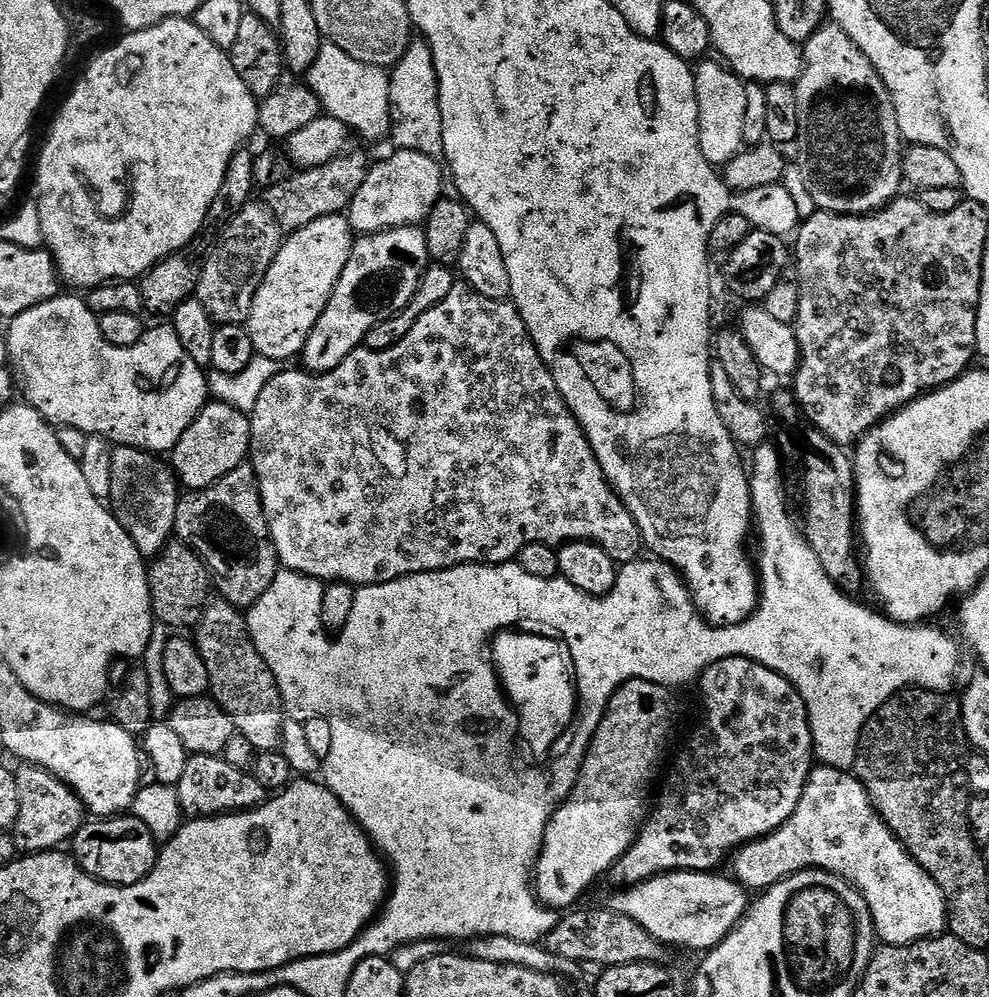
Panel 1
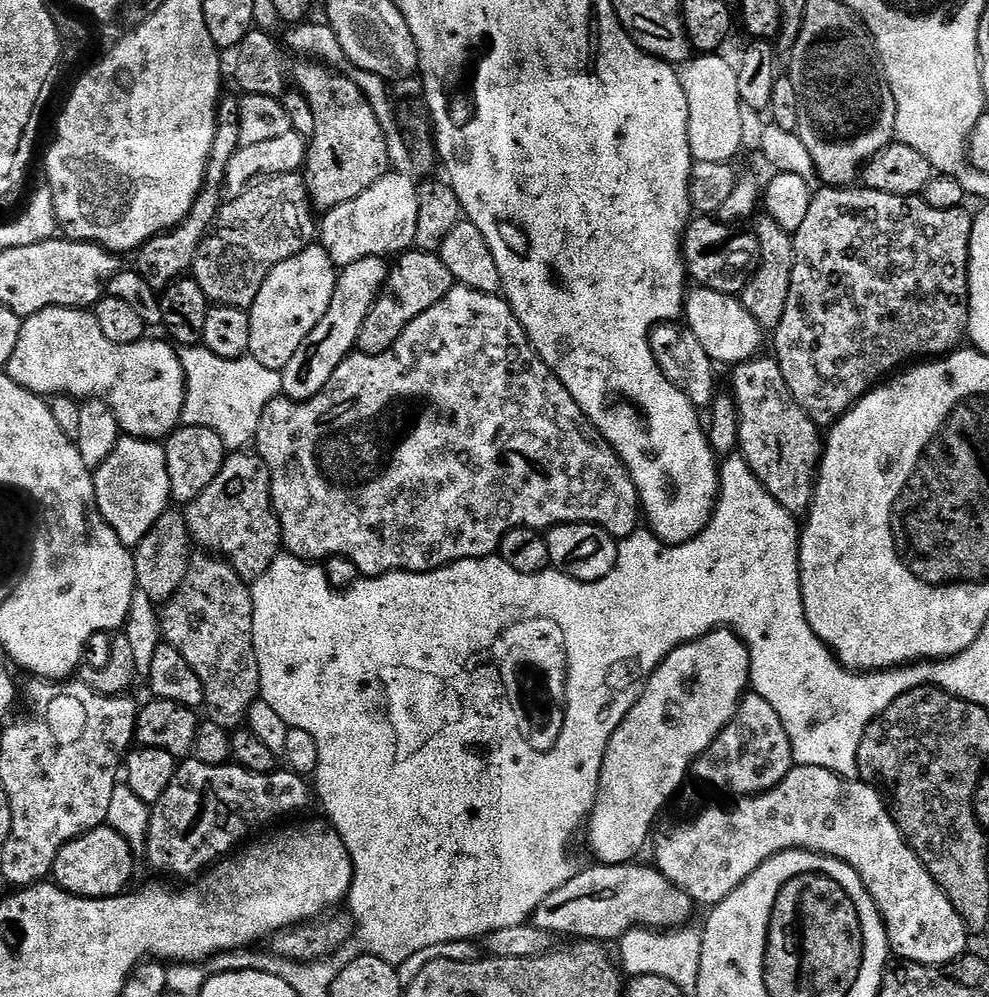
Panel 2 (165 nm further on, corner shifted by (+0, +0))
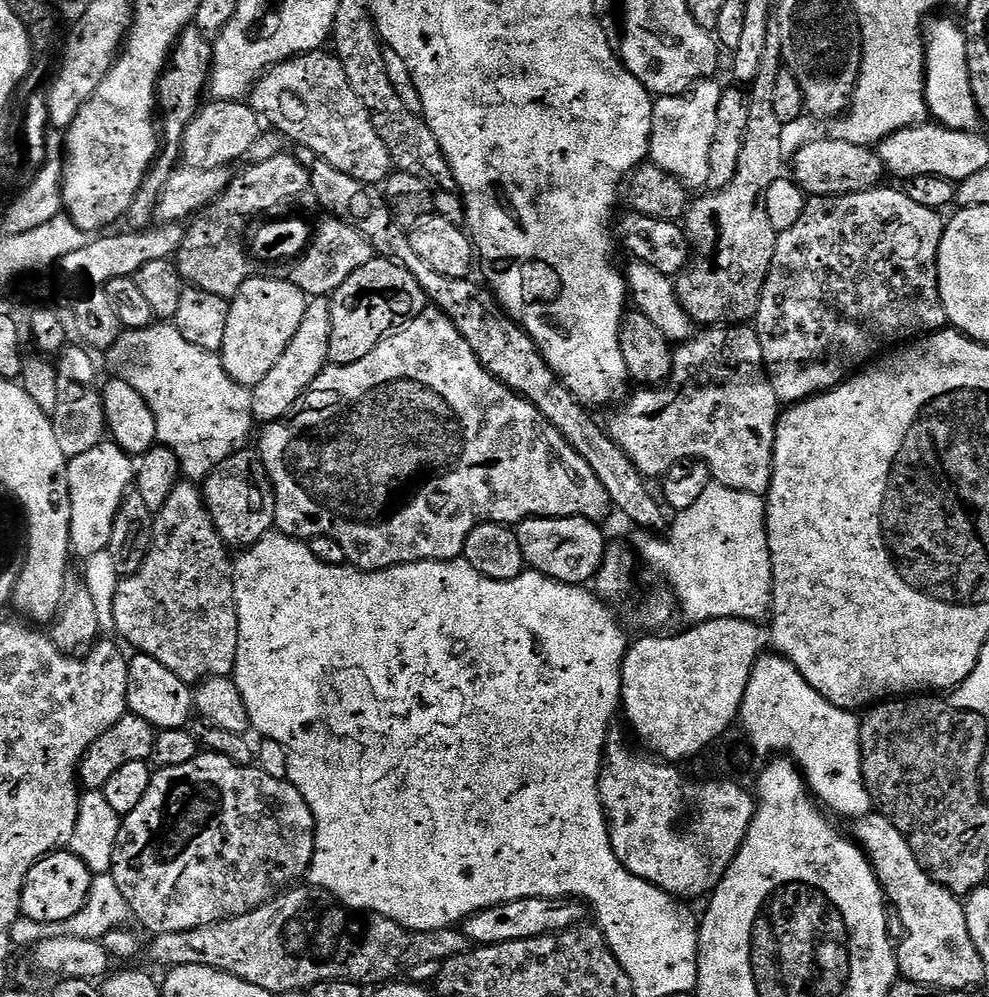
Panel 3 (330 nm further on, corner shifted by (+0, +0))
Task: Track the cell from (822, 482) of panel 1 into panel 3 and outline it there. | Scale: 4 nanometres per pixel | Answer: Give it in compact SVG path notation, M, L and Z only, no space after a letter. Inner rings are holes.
M708 326L688 348L692 377L681 388L661 387L652 392L640 392L625 408L620 408L606 423L606 432L628 455L633 466L645 478L663 477L676 464L705 461L712 465L717 481L745 490L764 490L772 483L774 449L777 429L781 423L780 396L768 377L764 365L764 344L752 326Z

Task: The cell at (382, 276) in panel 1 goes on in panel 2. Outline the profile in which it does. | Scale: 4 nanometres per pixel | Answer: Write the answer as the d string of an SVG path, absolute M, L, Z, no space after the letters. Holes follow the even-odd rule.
M379 256L362 258L353 264L343 265L342 271L336 277L334 296L322 322L318 322L318 326L314 326L314 330L306 334L302 346L294 350L294 358L290 358L290 362L286 362L280 372L280 391L287 399L299 402L314 398L326 386L326 382L330 382L339 364L347 356L353 355L362 322L372 308L373 301L380 295L384 283L388 281L389 271L389 261Z

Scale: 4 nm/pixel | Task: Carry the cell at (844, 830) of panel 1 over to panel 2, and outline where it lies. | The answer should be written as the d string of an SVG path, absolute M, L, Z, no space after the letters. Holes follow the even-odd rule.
M796 764L788 771L786 778L782 778L782 782L768 792L732 798L729 801L729 804L712 804L709 808L702 809L693 820L688 820L677 828L668 828L665 832L657 831L654 836L654 867L668 881L687 893L697 905L715 906L771 856L788 852L791 848L803 848L806 852L823 852L825 856L833 856L860 875L884 918L888 947L893 957L915 964L943 966L959 960L969 951L968 927L962 922L958 910L954 910L950 898L946 898L933 876L904 841L903 834L892 821L889 805L876 789L863 782L850 782L849 777L822 770L822 766Z

